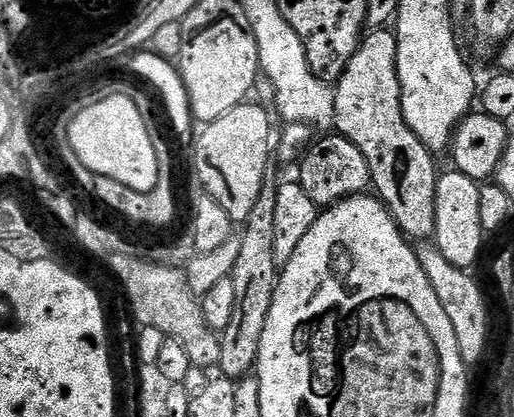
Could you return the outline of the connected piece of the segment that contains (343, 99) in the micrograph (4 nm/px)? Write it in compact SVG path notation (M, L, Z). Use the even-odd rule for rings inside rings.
M390 28L368 32L359 42L359 50L349 61L349 67L345 67L343 78L334 86L335 123L333 129L338 136L349 139L349 143L353 143L353 147L357 147L361 155L365 155L365 163L369 163L374 192L387 206L387 210L404 237L415 243L427 243L434 238L437 227L439 173L437 168L435 169L436 158L427 150L425 143L421 143L421 139L413 135L401 111L401 83L397 75L398 42L399 38Z

